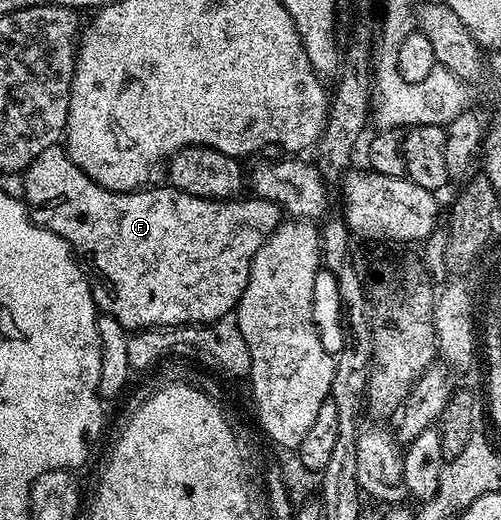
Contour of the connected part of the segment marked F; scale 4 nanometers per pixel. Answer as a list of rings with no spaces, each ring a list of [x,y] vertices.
[[[54,146],[43,150],[39,158],[35,158],[23,173],[23,203],[29,209],[29,218],[41,228],[51,230],[59,238],[69,243],[74,253],[89,252],[89,264],[91,269],[91,287],[93,298],[97,301],[98,309],[104,315],[115,318],[126,330],[140,330],[142,328],[175,328],[183,324],[212,324],[223,314],[234,311],[241,300],[243,290],[249,281],[249,268],[253,265],[253,259],[257,251],[265,245],[267,238],[272,234],[277,225],[282,223],[283,212],[271,201],[258,198],[241,200],[242,198],[230,198],[227,200],[211,200],[203,196],[192,196],[186,192],[180,192],[178,188],[164,186],[165,188],[146,187],[144,190],[132,192],[112,192],[103,186],[99,186],[75,162],[64,147]]]

